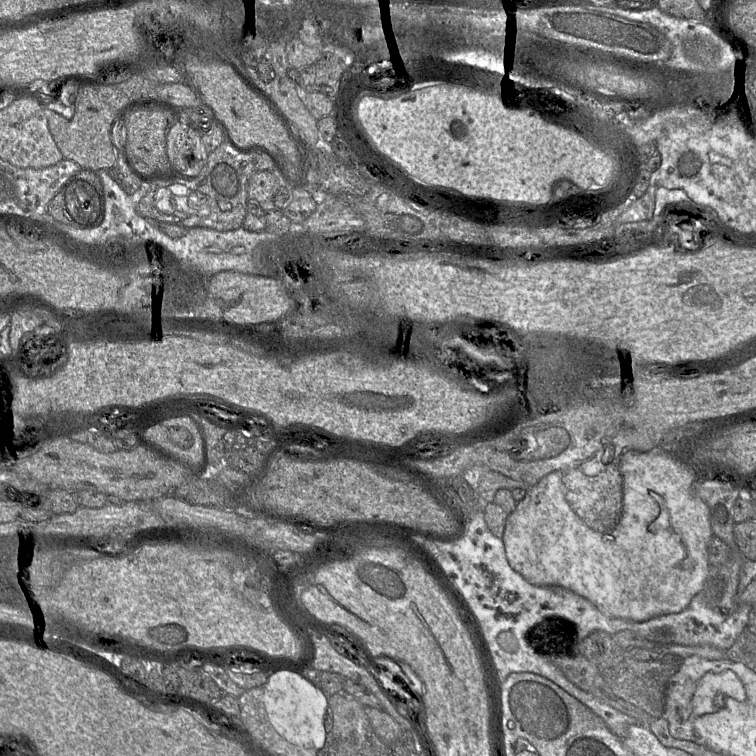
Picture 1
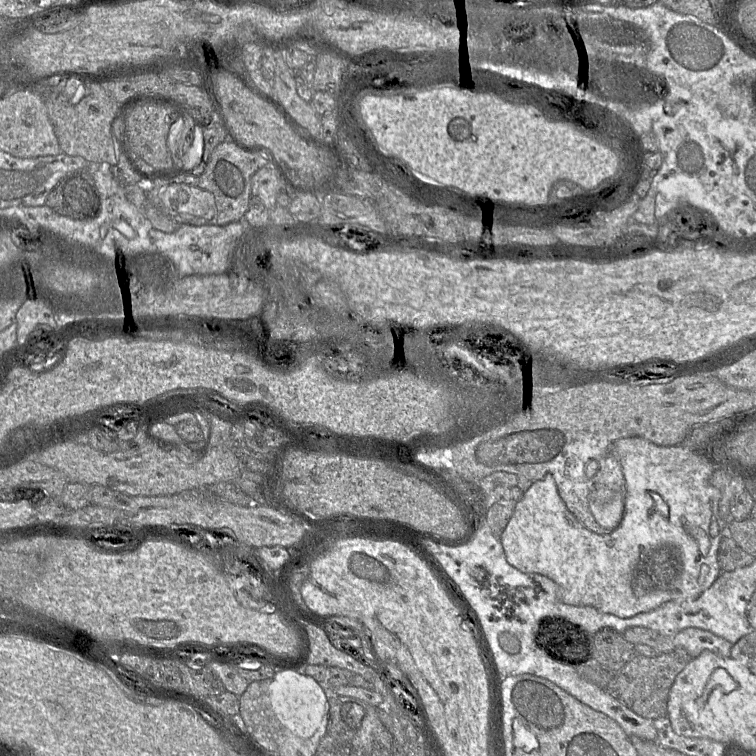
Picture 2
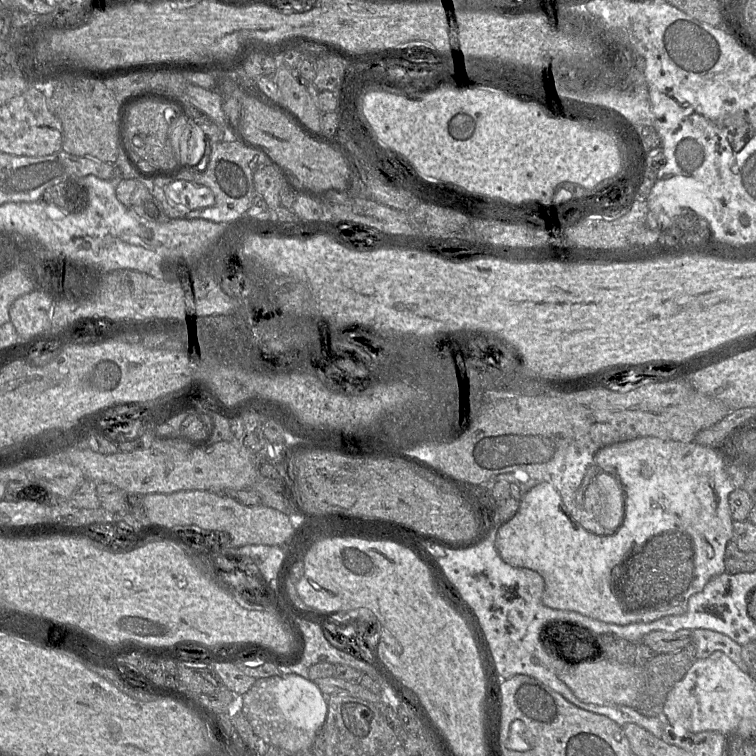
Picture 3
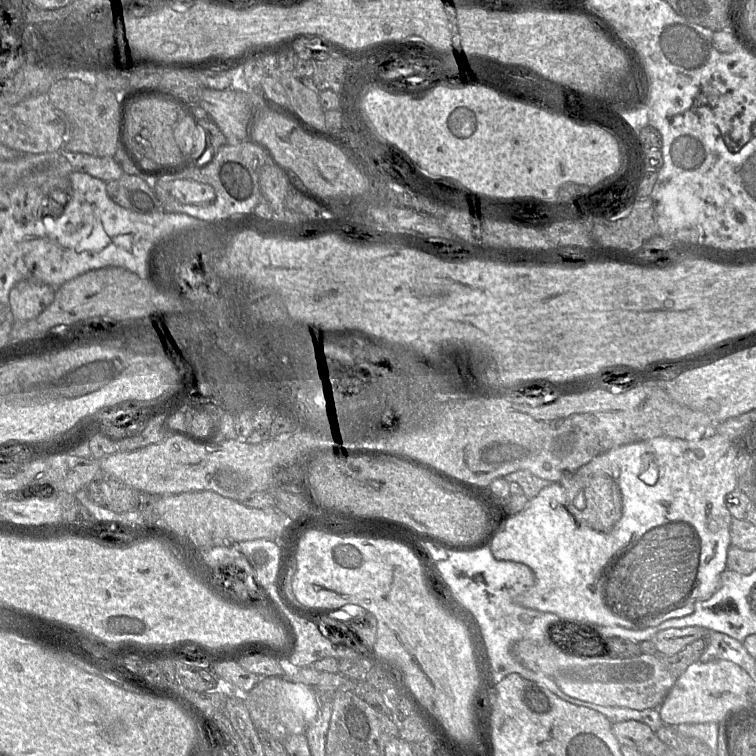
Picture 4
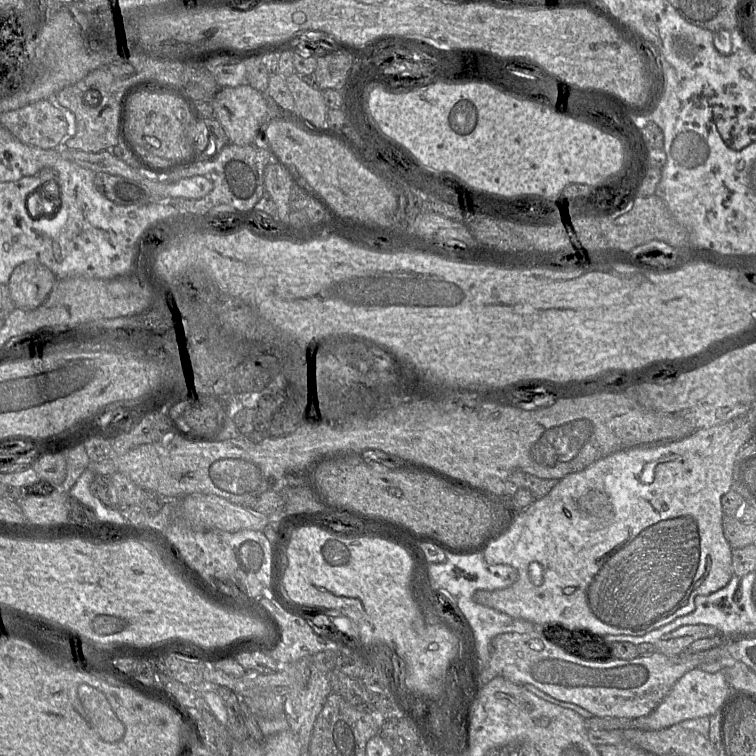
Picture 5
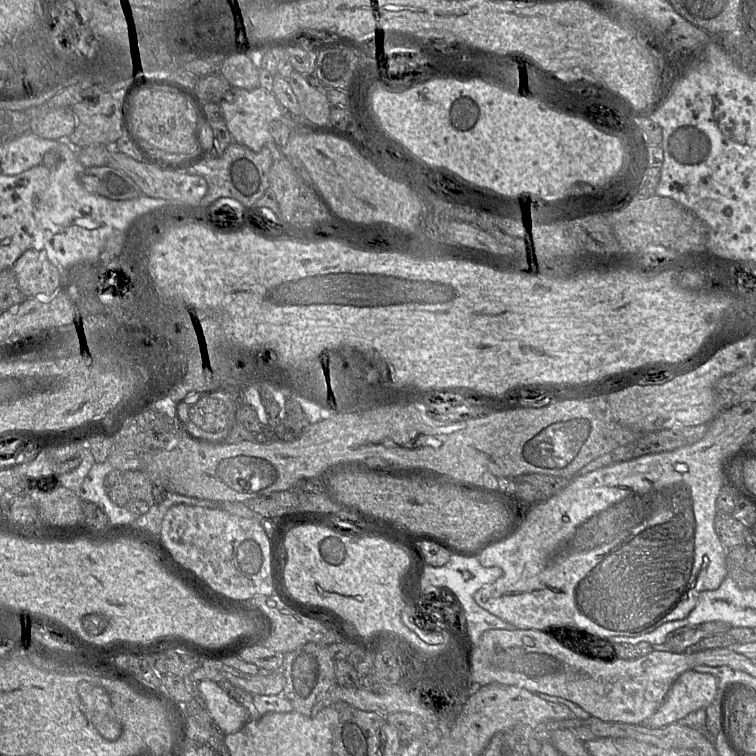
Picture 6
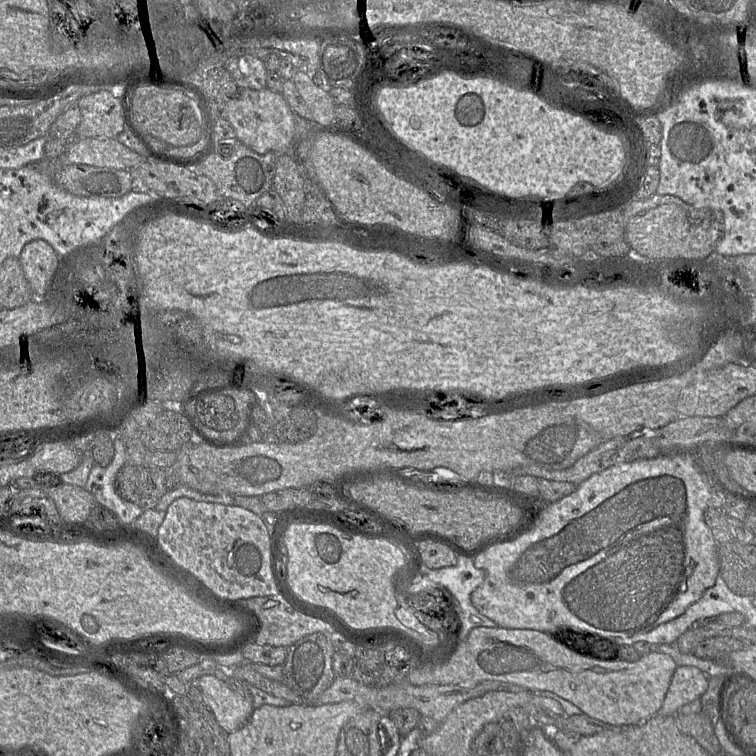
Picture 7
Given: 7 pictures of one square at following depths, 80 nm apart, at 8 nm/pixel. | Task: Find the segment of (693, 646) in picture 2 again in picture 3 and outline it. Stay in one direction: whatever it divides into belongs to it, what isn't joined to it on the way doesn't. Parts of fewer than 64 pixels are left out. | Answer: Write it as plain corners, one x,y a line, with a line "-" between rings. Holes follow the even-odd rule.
695,629
692,641
696,645
696,659
704,659
715,651
721,651
747,673
747,666
742,659
742,646
728,636
708,629

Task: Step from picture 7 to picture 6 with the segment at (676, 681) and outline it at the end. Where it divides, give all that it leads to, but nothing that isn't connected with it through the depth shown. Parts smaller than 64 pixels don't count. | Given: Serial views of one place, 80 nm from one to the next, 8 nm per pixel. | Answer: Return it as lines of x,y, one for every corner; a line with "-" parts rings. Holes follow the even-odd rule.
688,670
675,680
663,703
642,725
662,728
676,723
689,713
710,705
720,687
719,704
728,689
728,682
722,684
711,674

